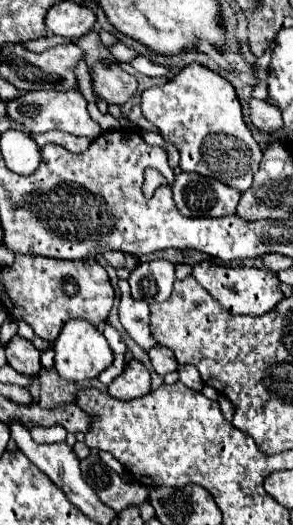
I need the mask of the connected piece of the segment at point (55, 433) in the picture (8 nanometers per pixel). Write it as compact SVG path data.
M37 425L35 429L29 429L31 431L31 437L37 441L37 443L55 443L55 441L65 441L65 435L67 431L59 425L53 425L53 427L41 427Z

